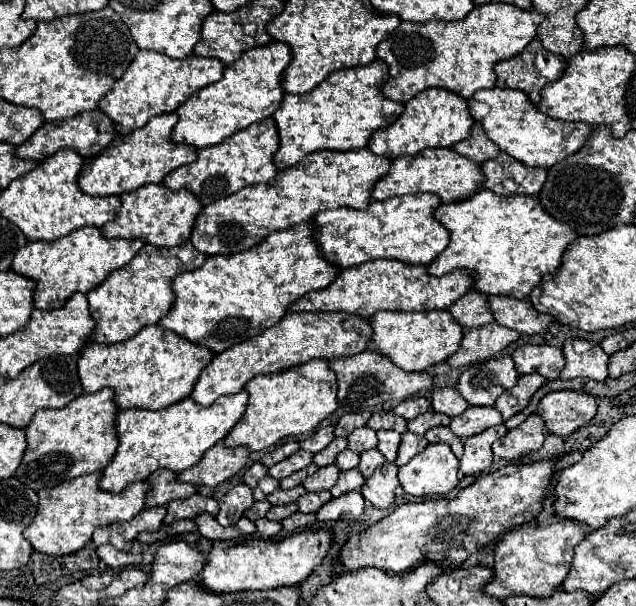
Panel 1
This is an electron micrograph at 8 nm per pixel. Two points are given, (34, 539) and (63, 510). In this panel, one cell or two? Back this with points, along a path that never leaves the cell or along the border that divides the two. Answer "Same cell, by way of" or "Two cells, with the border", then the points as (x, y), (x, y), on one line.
Same cell, by way of (43, 541), (55, 523)

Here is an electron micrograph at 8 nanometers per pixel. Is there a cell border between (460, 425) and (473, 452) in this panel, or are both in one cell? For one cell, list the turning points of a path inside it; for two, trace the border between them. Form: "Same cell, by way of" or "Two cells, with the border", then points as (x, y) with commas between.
Two cells, with the border (464, 440), (492, 426), (499, 426), (504, 423)

